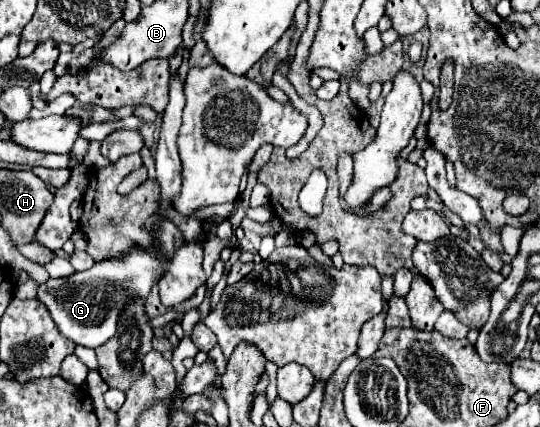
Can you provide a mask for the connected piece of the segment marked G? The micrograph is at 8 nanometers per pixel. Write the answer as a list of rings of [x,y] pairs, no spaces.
[[[133,247],[125,255],[125,259],[109,259],[109,261],[95,263],[91,269],[81,271],[81,273],[75,273],[75,275],[71,275],[67,279],[49,279],[47,283],[39,285],[39,297],[37,299],[47,305],[53,321],[57,323],[59,331],[65,337],[73,339],[77,345],[95,349],[95,347],[103,345],[107,339],[111,339],[115,335],[119,313],[121,313],[123,305],[129,301],[129,297],[147,297],[149,295],[149,289],[153,287],[153,283],[157,283],[163,277],[163,273],[167,271],[167,267],[169,267],[169,261],[163,263],[161,259],[157,259],[155,249],[141,251],[141,249]]]

